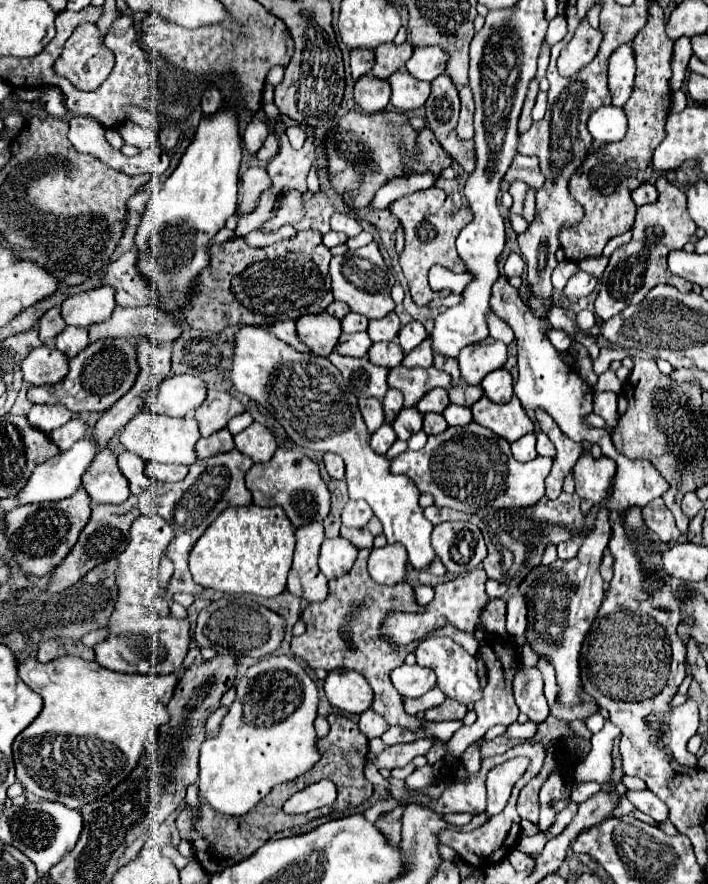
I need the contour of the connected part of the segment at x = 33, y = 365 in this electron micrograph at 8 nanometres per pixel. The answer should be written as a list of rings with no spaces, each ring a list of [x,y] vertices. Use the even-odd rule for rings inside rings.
[[[41,345],[39,349],[33,349],[23,365],[23,379],[31,385],[53,385],[59,383],[67,375],[67,357],[55,349]]]

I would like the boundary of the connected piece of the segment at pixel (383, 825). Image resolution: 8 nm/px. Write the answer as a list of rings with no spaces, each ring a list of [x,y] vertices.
[[[383,813],[378,817],[377,827],[381,829],[381,833],[389,839],[391,845],[396,846],[401,840],[401,821],[388,822],[382,817]]]

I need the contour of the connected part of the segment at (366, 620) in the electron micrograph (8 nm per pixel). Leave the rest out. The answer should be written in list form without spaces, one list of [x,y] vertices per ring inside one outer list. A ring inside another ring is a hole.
[[[361,549],[353,569],[345,577],[329,581],[329,595],[325,601],[309,603],[301,611],[301,621],[307,625],[307,631],[301,637],[293,637],[291,651],[295,657],[303,659],[311,669],[317,669],[317,667],[323,667],[325,671],[355,669],[363,673],[363,677],[369,681],[371,689],[375,691],[373,709],[389,725],[417,729],[419,719],[403,711],[403,699],[397,693],[397,689],[391,685],[391,679],[389,679],[389,673],[395,667],[403,665],[407,653],[415,651],[417,643],[393,645],[385,641],[379,635],[379,623],[383,621],[387,611],[397,611],[397,609],[423,611],[425,607],[419,607],[415,603],[413,587],[407,581],[401,581],[399,585],[391,585],[391,587],[375,583],[367,573],[369,551],[371,549]]]

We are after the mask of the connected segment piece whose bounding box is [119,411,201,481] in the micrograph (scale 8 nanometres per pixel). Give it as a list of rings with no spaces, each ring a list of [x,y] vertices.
[[[141,411],[137,413],[121,431],[121,443],[125,445],[127,451],[137,453],[139,457],[143,457],[147,462],[145,465],[145,474],[157,481],[153,475],[147,473],[147,465],[149,463],[179,463],[179,465],[191,465],[195,463],[197,455],[195,455],[195,443],[199,439],[199,429],[197,429],[197,421],[193,417],[183,417],[183,419],[175,419],[175,417],[167,417],[167,415],[157,415],[151,411]]]

